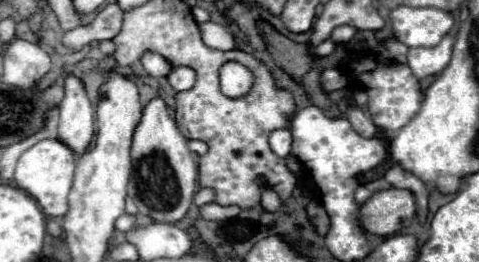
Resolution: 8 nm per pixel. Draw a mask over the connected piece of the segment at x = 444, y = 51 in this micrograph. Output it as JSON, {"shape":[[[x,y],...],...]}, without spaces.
{"shape":[[[448,34],[444,40],[434,48],[410,48],[408,50],[408,66],[412,68],[416,78],[436,76],[444,70],[444,64],[452,58],[452,44],[454,38]]]}

